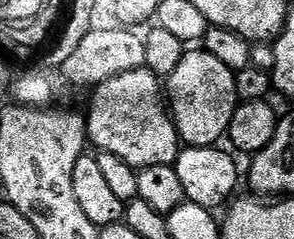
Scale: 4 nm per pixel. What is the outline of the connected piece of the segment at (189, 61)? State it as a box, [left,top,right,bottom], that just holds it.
[166,48,240,148]

